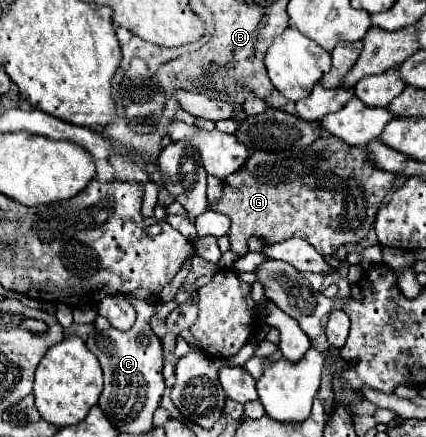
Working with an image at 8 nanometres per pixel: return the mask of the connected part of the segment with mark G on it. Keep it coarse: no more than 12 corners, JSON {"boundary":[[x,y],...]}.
{"boundary":[[332,134],[254,152],[210,208],[324,256],[366,238],[396,176]]}

